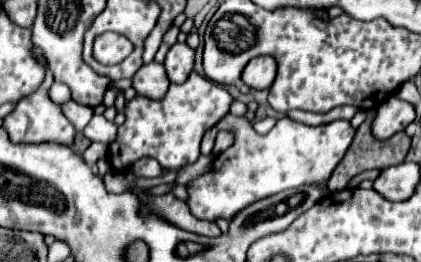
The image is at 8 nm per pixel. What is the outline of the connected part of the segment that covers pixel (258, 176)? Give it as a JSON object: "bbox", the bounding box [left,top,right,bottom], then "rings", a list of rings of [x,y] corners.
{"bbox":[187,114,357,222],"rings":[[[231,114],[225,116],[217,128],[235,132],[233,146],[215,158],[215,168],[209,174],[203,174],[187,184],[187,204],[191,214],[199,220],[211,222],[217,218],[231,220],[239,210],[261,198],[305,184],[315,184],[323,194],[329,194],[327,182],[357,132],[345,120],[335,120],[323,126],[307,126],[291,118],[281,118],[265,136],[261,136],[251,128],[247,118]]]}

